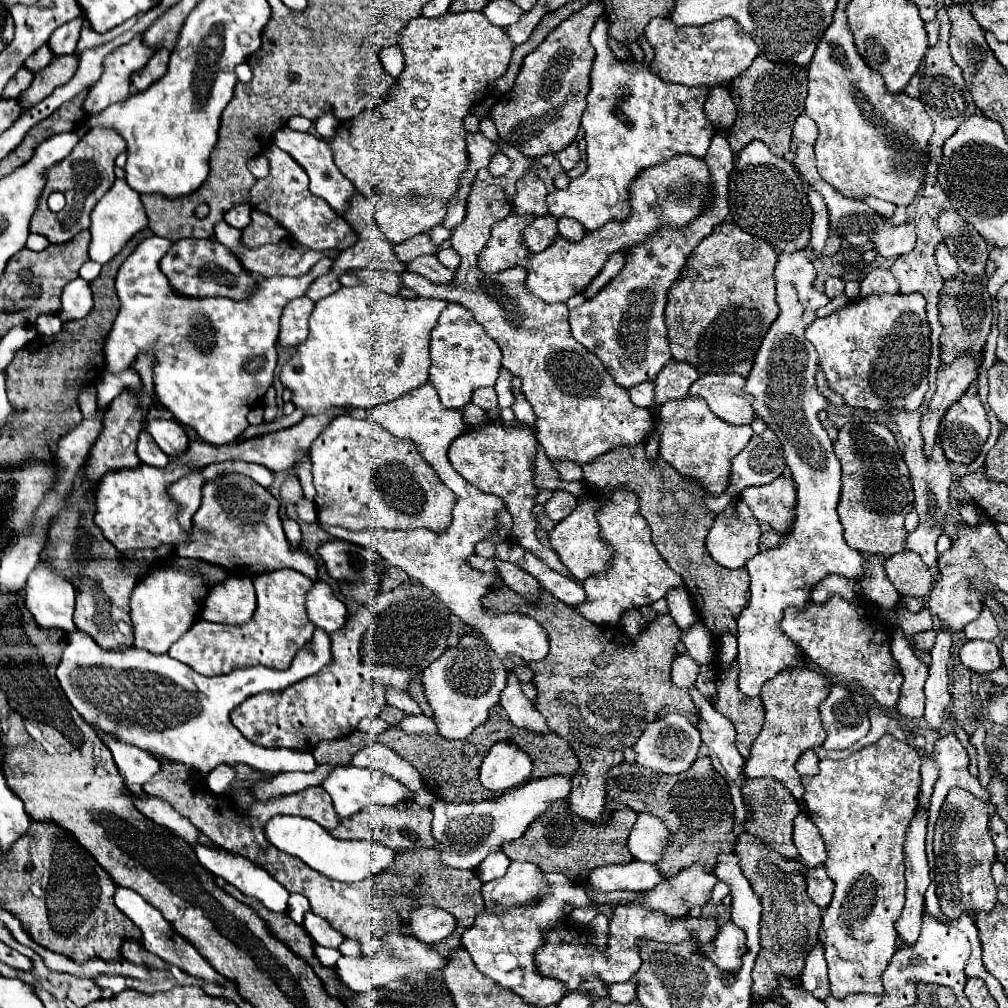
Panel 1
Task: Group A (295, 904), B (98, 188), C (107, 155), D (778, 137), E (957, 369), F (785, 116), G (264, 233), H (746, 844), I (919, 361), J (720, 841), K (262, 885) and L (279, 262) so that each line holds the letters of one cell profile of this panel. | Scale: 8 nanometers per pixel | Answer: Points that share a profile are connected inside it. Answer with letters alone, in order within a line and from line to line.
A
B C
D F
E
G
H
I
J
K
L

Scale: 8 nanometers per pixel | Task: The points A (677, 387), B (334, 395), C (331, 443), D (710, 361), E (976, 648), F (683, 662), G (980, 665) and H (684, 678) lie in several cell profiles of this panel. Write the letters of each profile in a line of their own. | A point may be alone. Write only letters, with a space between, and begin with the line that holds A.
A
B
C
D
E G
F H

